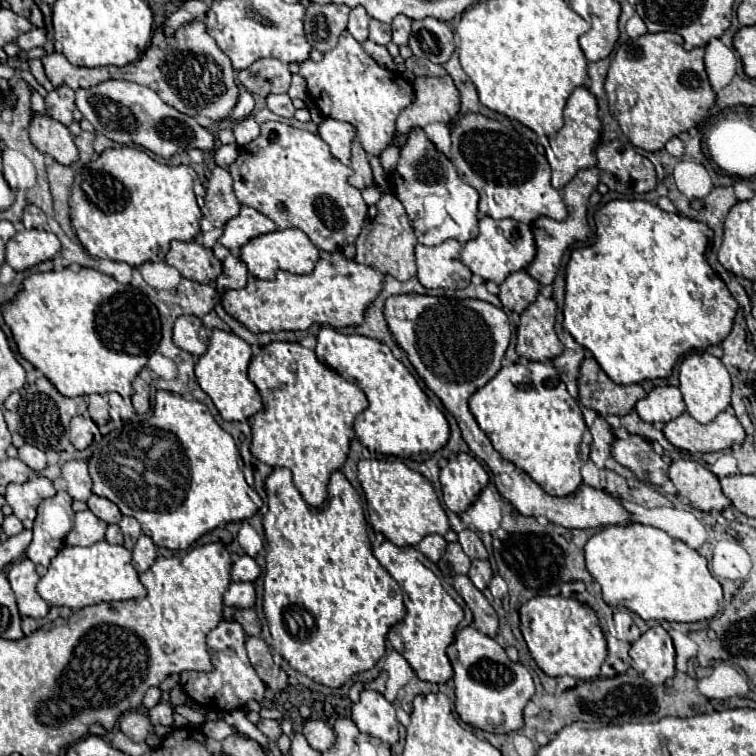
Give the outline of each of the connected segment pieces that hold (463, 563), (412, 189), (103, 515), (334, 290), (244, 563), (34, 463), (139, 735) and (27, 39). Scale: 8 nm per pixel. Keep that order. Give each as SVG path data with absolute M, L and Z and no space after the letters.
M448 543L446 553L438 561L438 569L446 579L456 577L456 575L466 575L470 569L470 559L468 555L460 549L460 543Z
M422 129L408 133L408 141L400 151L400 161L392 173L394 195L404 205L414 227L418 243L440 245L446 239L456 239L466 245L478 237L478 193L464 183L448 157L436 151Z
M92 495L86 503L88 503L88 509L90 509L98 519L102 519L104 523L118 523L118 521L122 519L120 509L118 509L112 501L108 501L108 499L104 499L104 497Z
M336 251L332 263L320 259L310 275L294 275L288 271L278 271L274 279L250 277L248 285L242 289L226 289L222 297L224 311L240 321L248 331L304 331L314 323L328 325L334 329L360 325L366 307L382 289L382 273L372 267L350 261Z
M242 555L232 565L232 581L256 581L258 575L260 575L258 563L248 555Z
M22 445L20 449L18 449L18 457L32 469L32 471L36 471L36 473L40 473L42 469L46 469L46 455L38 449L38 447L34 447L34 445Z
M128 711L120 717L120 731L138 743L138 741L144 741L146 735L154 731L154 727L152 727L148 715L138 713L138 711Z
M44 25L44 27L34 27L32 31L20 35L20 37L18 37L20 49L28 51L28 49L34 49L34 47L44 47L50 31L52 31L52 25L48 25L48 27Z

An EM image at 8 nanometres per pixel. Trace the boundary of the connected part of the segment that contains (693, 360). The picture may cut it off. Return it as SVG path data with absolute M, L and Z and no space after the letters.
M704 351L704 353L692 353L684 357L684 361L680 363L680 391L684 395L686 411L698 423L710 423L718 413L722 413L730 405L732 383L722 361Z

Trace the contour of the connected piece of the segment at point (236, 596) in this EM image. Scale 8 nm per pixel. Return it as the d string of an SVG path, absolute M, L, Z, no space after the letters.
M232 583L228 591L224 593L224 605L244 609L244 607L254 607L254 585L252 583Z

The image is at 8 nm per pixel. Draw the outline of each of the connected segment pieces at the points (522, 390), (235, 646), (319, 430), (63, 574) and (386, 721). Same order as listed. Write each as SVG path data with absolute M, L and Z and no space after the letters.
M528 361L502 367L494 379L490 379L470 397L470 411L476 417L480 429L492 441L492 447L504 459L526 471L548 495L566 497L578 489L582 483L580 467L589 460L590 454L590 446L583 442L588 427L584 423L578 401L566 391L564 381L550 363Z
M220 621L216 629L208 633L208 651L214 669L208 673L182 673L180 685L188 693L192 701L202 705L208 711L234 711L244 707L250 699L262 701L266 685L256 675L254 667L248 661L246 649L244 649L246 633L240 623L236 621Z
M272 341L270 345L262 347L262 351L250 361L248 379L258 387L264 403L264 409L252 419L252 455L270 467L288 467L294 475L294 485L302 493L304 501L310 507L320 507L326 499L326 485L330 473L340 469L346 461L350 441L355 435L354 419L368 407L364 391L348 383L324 363L320 363L312 349L288 341Z
M106 541L90 547L62 547L52 559L48 573L38 581L38 595L48 605L70 607L72 611L102 601L128 601L144 597L146 589L138 581L138 573L132 567L132 553L124 545L110 545Z
M364 689L360 693L360 701L352 705L352 721L362 733L372 735L388 745L394 745L398 741L394 705L386 701L386 697L378 691Z

